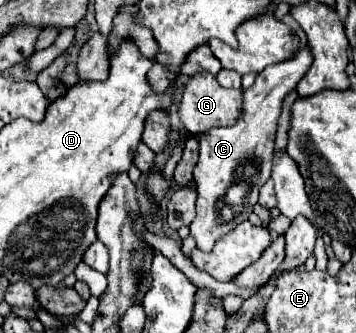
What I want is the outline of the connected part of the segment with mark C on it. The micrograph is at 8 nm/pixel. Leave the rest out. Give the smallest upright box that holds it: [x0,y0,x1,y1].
[189,46,313,252]

